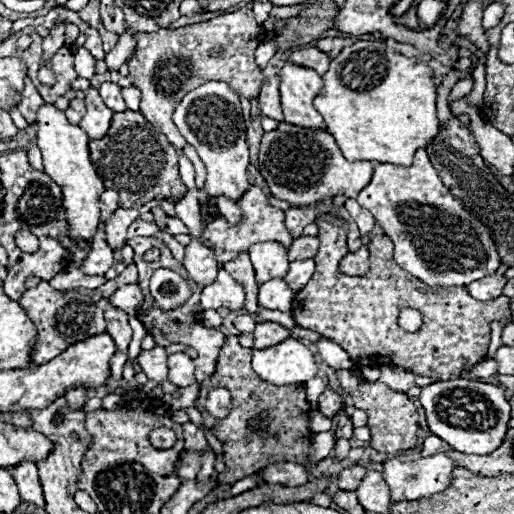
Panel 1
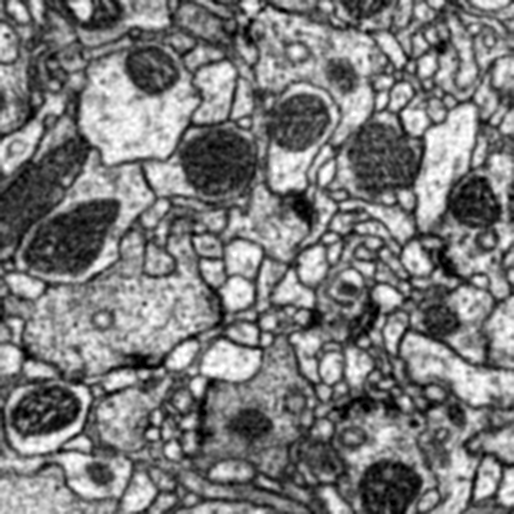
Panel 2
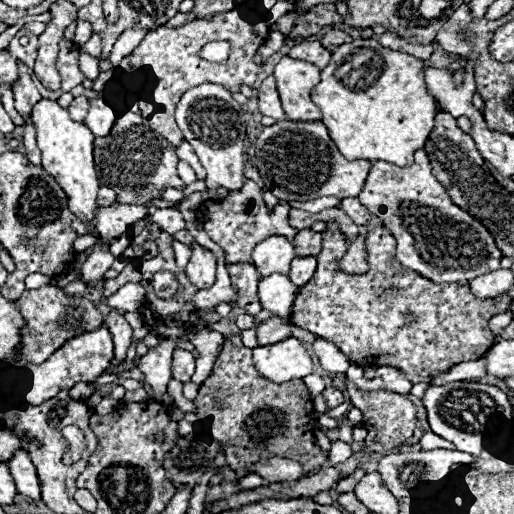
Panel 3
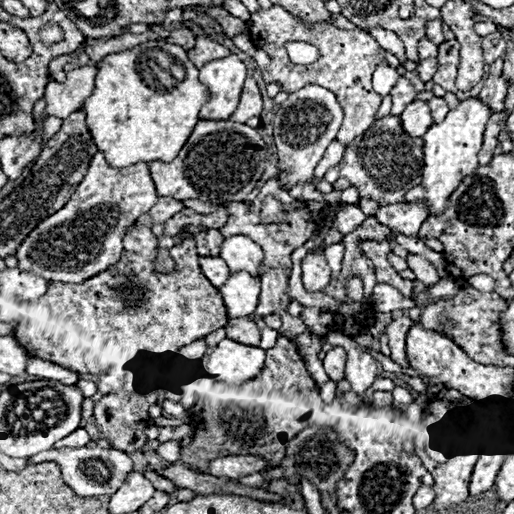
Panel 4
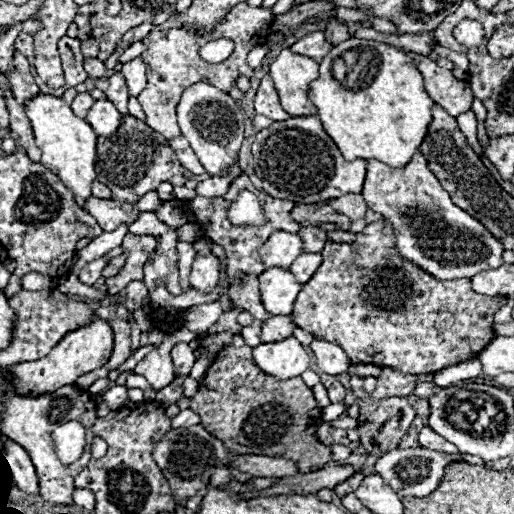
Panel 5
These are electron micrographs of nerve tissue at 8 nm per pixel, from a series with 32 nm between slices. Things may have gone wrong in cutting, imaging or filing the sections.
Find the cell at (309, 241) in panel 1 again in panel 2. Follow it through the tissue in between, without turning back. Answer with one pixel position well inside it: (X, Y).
(208, 246)

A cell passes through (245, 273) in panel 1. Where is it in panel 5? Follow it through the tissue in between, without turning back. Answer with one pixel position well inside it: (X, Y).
(245, 294)

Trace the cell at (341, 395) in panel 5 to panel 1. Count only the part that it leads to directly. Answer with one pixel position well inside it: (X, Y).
(330, 403)

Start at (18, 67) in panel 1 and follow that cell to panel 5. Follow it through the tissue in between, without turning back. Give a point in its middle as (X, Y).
(2, 53)

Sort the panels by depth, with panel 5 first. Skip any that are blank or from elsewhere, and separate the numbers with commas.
5, 4, 3, 2, 1

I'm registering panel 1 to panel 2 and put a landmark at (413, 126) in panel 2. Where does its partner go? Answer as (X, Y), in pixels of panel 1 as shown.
(100, 126)

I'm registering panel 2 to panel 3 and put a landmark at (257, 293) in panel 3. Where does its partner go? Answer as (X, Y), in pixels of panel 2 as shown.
(256, 293)

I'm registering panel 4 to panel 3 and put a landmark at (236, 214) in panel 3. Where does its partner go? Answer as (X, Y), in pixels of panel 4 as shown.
(282, 216)

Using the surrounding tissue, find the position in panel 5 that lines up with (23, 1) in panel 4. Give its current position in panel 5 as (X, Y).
(495, 0)

